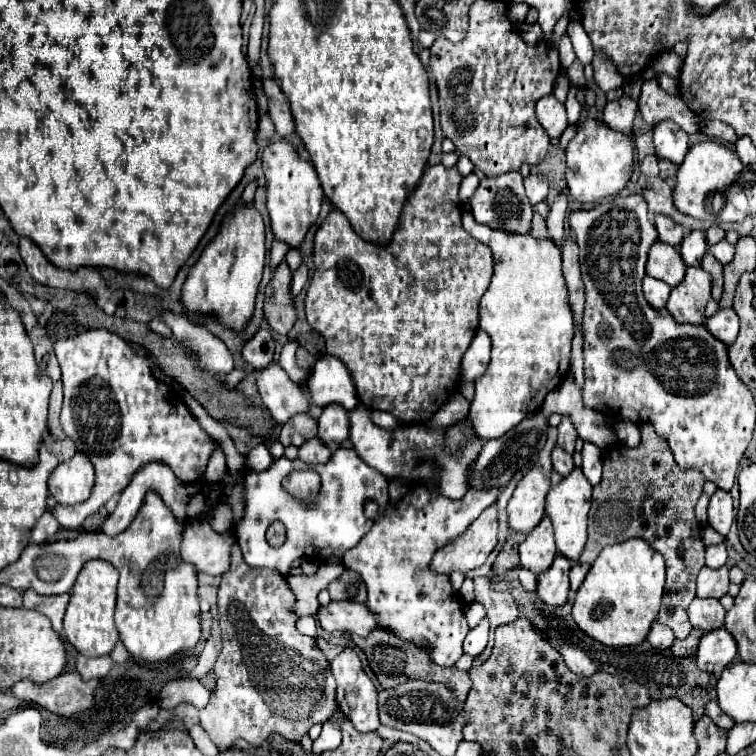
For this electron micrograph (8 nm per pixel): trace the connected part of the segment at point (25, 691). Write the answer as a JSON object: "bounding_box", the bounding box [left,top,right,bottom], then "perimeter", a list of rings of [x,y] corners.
{"bounding_box":[12,673,96,715],"perimeter":[[[62,673],[42,685],[34,685],[32,681],[12,685],[14,697],[34,703],[56,715],[74,715],[92,709],[94,689],[96,679],[84,681],[78,673]]]}

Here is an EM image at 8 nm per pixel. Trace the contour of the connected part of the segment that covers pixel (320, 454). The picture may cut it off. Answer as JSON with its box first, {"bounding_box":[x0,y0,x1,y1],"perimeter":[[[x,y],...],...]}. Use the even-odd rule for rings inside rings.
{"bounding_box":[300,437,332,465],"perimeter":[[[316,437],[314,439],[308,439],[304,445],[300,445],[300,459],[308,465],[314,465],[314,463],[326,463],[330,459],[332,451],[322,443],[318,441]]]}

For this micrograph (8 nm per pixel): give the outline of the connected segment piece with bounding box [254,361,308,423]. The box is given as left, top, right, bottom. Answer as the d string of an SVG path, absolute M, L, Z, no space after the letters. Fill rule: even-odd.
M272 361L270 365L256 369L254 373L262 401L270 409L274 421L286 423L292 415L306 413L306 395L294 381L290 381L290 377L278 365L278 361Z

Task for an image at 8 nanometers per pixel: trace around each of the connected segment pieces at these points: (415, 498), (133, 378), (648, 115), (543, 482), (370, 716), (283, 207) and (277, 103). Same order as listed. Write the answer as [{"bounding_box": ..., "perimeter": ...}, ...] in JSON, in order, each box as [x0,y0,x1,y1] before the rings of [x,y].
[{"bounding_box":[342,487,496,667],"perimeter":[[[418,487],[412,495],[404,495],[400,505],[396,505],[394,509],[392,507],[381,509],[374,501],[366,501],[364,513],[369,519],[376,519],[376,523],[362,537],[362,541],[354,549],[348,549],[342,557],[342,561],[348,569],[358,571],[362,575],[366,589],[368,589],[368,605],[370,605],[370,609],[374,609],[374,613],[378,613],[382,617],[382,627],[394,631],[402,639],[428,645],[430,659],[434,659],[434,663],[438,663],[438,665],[450,667],[460,659],[462,641],[464,641],[466,633],[470,631],[470,627],[464,619],[462,603],[458,603],[458,599],[456,599],[458,593],[450,587],[448,575],[430,571],[432,555],[438,549],[442,549],[444,545],[448,545],[452,539],[462,535],[466,531],[466,527],[494,501],[496,501],[496,489],[490,489],[490,491],[470,489],[462,499],[454,501],[454,499],[448,499],[442,495],[430,497],[430,493],[426,493],[426,489],[422,489],[422,487]]]},{"bounding_box":[54,329,212,529],"perimeter":[[[88,329],[82,335],[58,339],[54,343],[54,351],[62,369],[62,381],[64,381],[64,405],[60,413],[60,423],[70,437],[78,451],[84,453],[94,469],[96,469],[96,485],[86,503],[66,507],[66,505],[54,505],[54,515],[58,517],[58,523],[64,529],[78,529],[84,519],[92,513],[96,513],[102,505],[108,503],[110,497],[116,493],[122,493],[122,489],[130,483],[130,477],[136,469],[140,469],[144,463],[150,461],[164,461],[168,463],[174,473],[184,481],[196,481],[206,471],[206,461],[212,453],[212,439],[210,435],[200,427],[196,417],[186,407],[180,391],[174,391],[170,383],[160,383],[154,375],[148,363],[134,355],[134,351],[128,347],[128,343],[106,331],[106,329]]]},{"bounding_box":[638,79,698,135],"perimeter":[[[658,79],[644,81],[638,97],[638,111],[646,123],[656,125],[662,119],[672,119],[690,135],[698,131],[698,117],[692,115],[680,95],[664,93],[658,85]]]},{"bounding_box":[508,426,558,533],"perimeter":[[[549,426],[547,441],[538,455],[536,465],[520,479],[518,487],[508,501],[508,527],[518,533],[530,533],[544,515],[544,499],[550,491],[550,451],[554,449],[558,431],[556,427]]]},{"bounding_box":[330,647,380,733],"perimeter":[[[346,647],[342,653],[336,655],[336,659],[330,663],[332,673],[336,677],[338,689],[336,689],[336,701],[338,701],[338,709],[352,721],[352,725],[360,731],[360,733],[368,733],[368,731],[376,731],[380,727],[378,721],[378,709],[376,709],[376,701],[378,701],[378,691],[374,687],[374,683],[370,681],[370,677],[364,673],[362,663],[356,655],[354,649]]]},{"bounding_box":[264,141,322,247],"perimeter":[[[276,141],[264,151],[264,175],[266,175],[266,207],[270,213],[270,223],[274,237],[286,241],[290,247],[298,247],[308,231],[308,227],[318,219],[322,205],[322,187],[318,175],[310,161],[300,159],[298,153],[286,141]]]},{"bounding_box":[262,79,294,137],"perimeter":[[[262,79],[262,87],[268,97],[268,115],[276,127],[276,133],[280,137],[288,137],[290,133],[294,133],[294,119],[290,113],[288,99],[282,95],[274,79]]]}]

